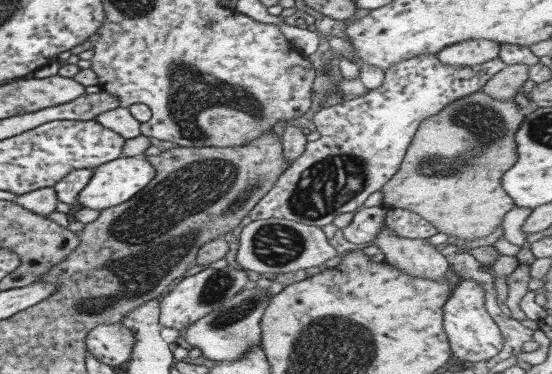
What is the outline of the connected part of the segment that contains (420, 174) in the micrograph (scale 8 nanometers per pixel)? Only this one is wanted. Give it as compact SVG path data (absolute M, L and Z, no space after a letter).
M477 90L469 96L453 100L435 116L421 120L411 138L405 156L396 174L380 188L382 205L387 208L403 208L421 216L435 226L437 234L447 234L459 240L477 240L489 236L506 212L513 207L513 199L501 188L502 175L515 163L513 136L524 115L513 99L491 98Z

